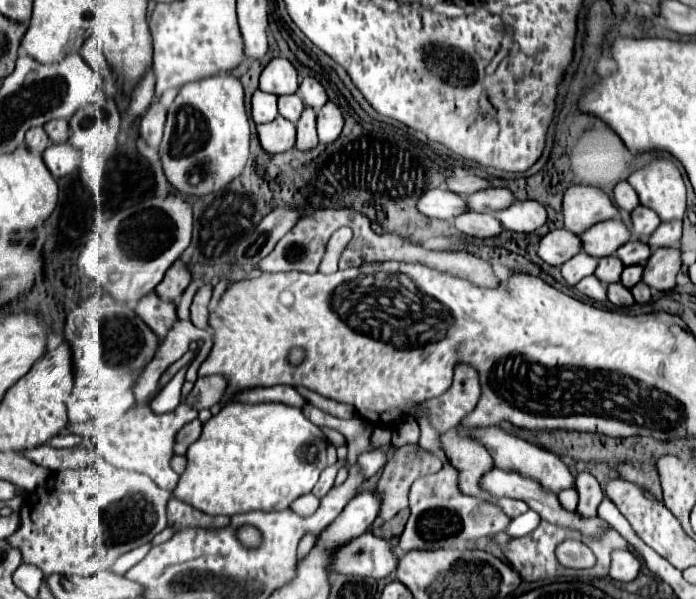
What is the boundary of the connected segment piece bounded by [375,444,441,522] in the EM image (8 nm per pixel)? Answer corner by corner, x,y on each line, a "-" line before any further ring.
407,444
397,448
393,458
385,464
377,482
377,496
381,500
379,518
391,520
399,510
407,508
407,494
411,484
425,474
433,474
441,468
441,462
423,450
419,444

